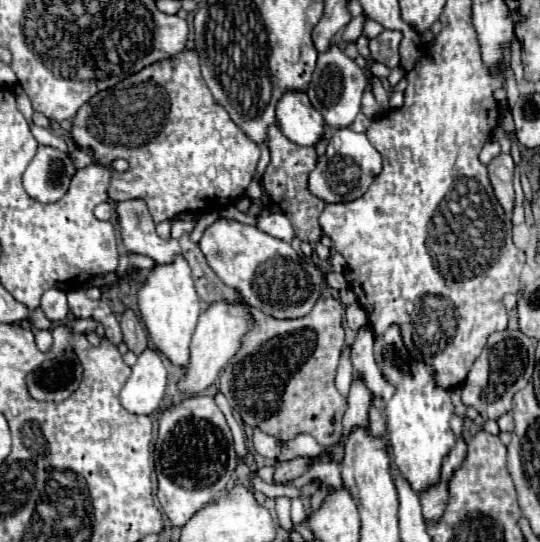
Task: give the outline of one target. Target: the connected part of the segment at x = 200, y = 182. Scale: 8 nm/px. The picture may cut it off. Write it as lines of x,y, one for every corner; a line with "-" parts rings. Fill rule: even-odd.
184,49
176,57
156,61
146,69
126,77
112,89
96,93
74,117
72,139
80,147
88,147
100,165
110,167
112,159
124,157
130,163
126,173
112,171
110,199
128,201
142,199
154,223
172,219
182,211
202,211
204,205
228,205
232,199
240,197
250,185
256,165
260,159
260,149
250,141
238,125
230,119
226,109
218,105
200,73
200,61
194,49

